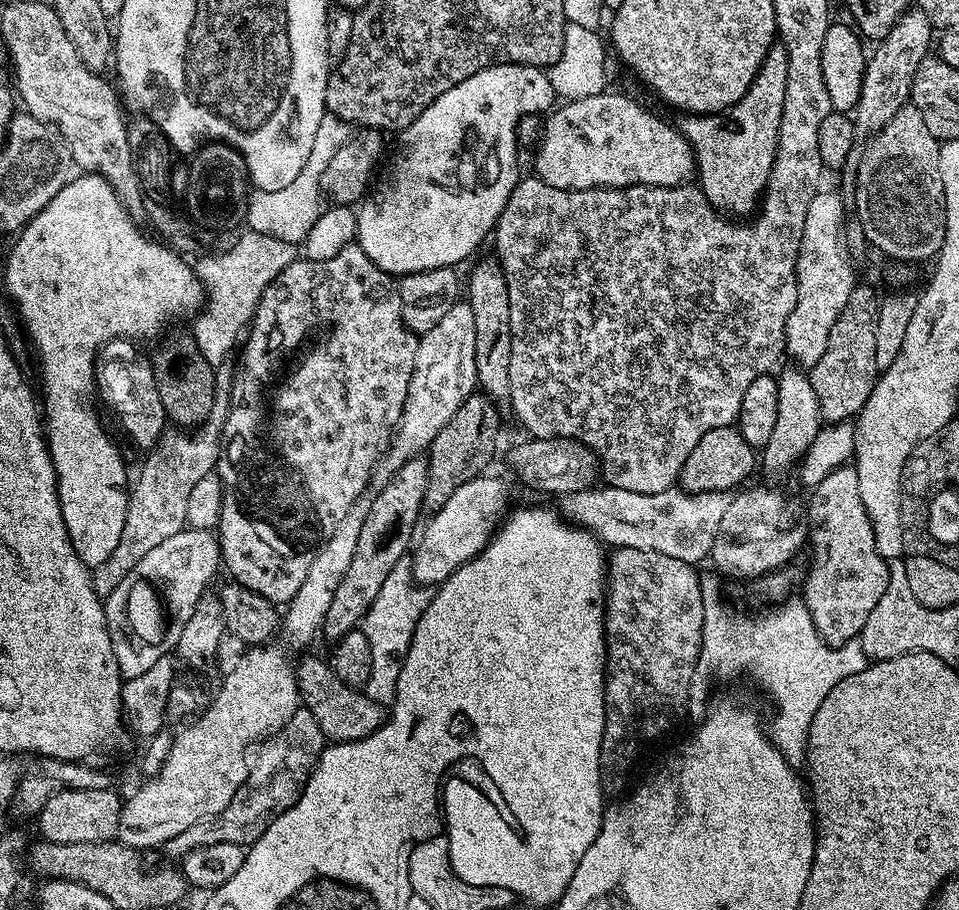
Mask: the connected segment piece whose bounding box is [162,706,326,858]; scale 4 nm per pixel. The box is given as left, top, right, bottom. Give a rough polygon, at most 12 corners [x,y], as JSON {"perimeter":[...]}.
{"perimeter":[[297,708],[259,745],[230,806],[162,845],[251,846],[299,798],[325,747]]}

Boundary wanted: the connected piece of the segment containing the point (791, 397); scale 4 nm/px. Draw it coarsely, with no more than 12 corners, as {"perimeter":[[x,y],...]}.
{"perimeter":[[781,367],[763,467],[795,469],[822,427],[811,375]]}

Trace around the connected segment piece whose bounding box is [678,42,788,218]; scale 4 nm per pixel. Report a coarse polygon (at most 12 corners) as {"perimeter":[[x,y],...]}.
{"perimeter":[[786,50],[750,90],[680,133],[698,187],[732,218],[759,209],[778,150]]}

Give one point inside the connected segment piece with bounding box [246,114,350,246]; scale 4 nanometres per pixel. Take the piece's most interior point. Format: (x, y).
(286, 214)

